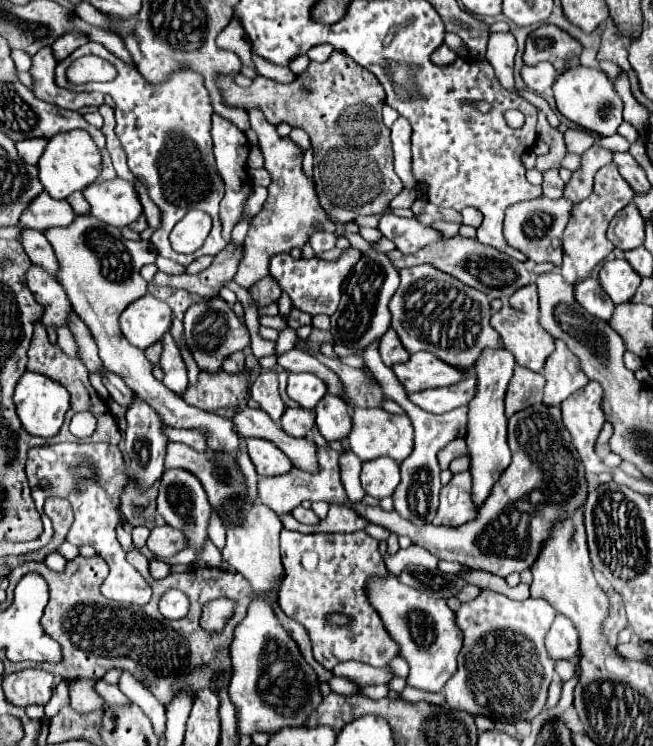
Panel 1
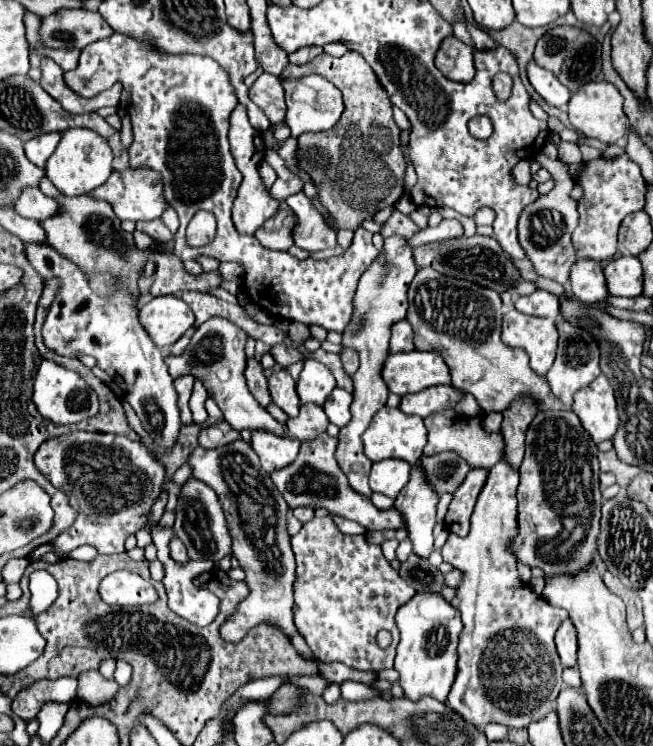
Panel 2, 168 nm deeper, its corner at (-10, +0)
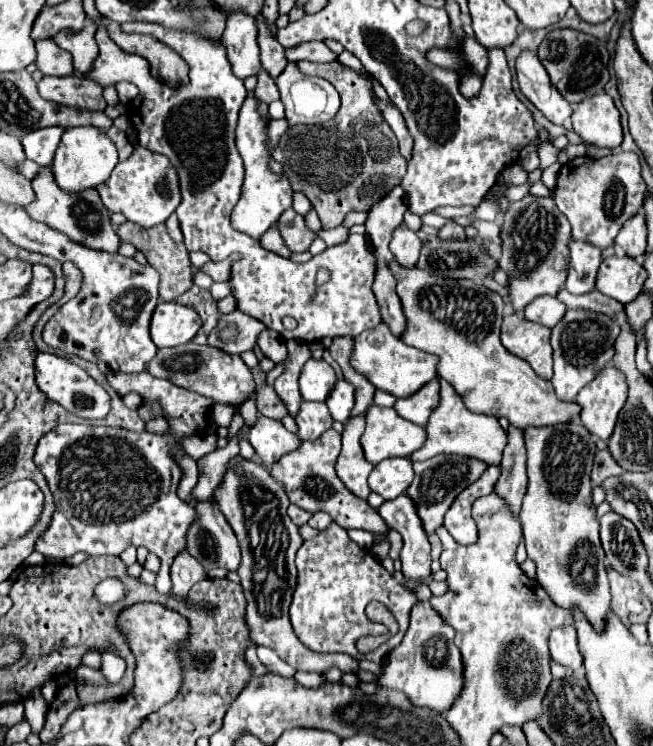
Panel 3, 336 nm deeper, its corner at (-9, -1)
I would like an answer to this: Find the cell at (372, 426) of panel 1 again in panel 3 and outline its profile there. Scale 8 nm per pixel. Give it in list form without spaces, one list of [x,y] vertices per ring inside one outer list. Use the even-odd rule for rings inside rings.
[[[376,404],[368,408],[362,448],[370,464],[378,464],[394,456],[408,458],[424,444],[424,440],[424,428],[400,418],[394,408],[382,408]]]

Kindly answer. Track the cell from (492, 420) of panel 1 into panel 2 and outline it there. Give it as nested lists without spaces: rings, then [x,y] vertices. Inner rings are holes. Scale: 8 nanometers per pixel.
[[[503,451],[503,457],[489,469],[489,475],[487,475],[487,481],[479,493],[479,499],[477,499],[477,505],[475,505],[475,511],[471,515],[471,531],[467,537],[456,537],[456,534],[449,532],[447,543],[443,545],[441,549],[441,555],[443,561],[451,563],[455,569],[461,569],[463,571],[463,581],[461,585],[457,587],[457,595],[455,599],[451,601],[453,607],[457,607],[461,611],[461,621],[463,621],[463,631],[461,631],[461,637],[459,637],[459,665],[457,665],[457,679],[453,683],[453,689],[449,693],[449,707],[453,711],[457,711],[459,715],[463,715],[463,719],[475,723],[477,727],[485,727],[487,723],[501,723],[501,725],[507,725],[507,727],[527,727],[529,723],[533,721],[539,721],[543,719],[555,705],[555,699],[559,695],[559,691],[563,689],[563,679],[561,679],[561,661],[559,661],[559,655],[555,651],[555,643],[553,643],[553,635],[557,631],[557,627],[561,625],[563,619],[567,619],[567,611],[563,611],[561,607],[553,607],[549,605],[545,599],[541,599],[539,595],[535,595],[531,591],[529,585],[521,583],[519,575],[517,575],[517,559],[513,555],[513,551],[509,551],[509,541],[515,537],[515,511],[517,511],[517,499],[515,499],[515,491],[517,491],[517,485],[519,485],[519,471],[505,459],[505,451]]]

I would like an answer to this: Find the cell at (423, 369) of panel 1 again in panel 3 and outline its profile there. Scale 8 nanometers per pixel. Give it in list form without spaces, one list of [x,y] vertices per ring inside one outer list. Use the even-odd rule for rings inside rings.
[[[384,322],[372,330],[362,332],[358,338],[354,338],[354,352],[350,356],[350,366],[358,374],[368,378],[374,384],[374,388],[390,392],[396,398],[406,398],[414,394],[418,388],[422,388],[426,380],[436,378],[436,364],[438,364],[436,356],[420,352],[418,348],[406,346],[400,338],[396,338],[390,332],[390,328]]]

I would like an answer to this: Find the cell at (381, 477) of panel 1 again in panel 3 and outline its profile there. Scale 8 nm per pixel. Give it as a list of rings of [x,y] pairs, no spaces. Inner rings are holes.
[[[386,458],[374,466],[368,484],[370,490],[380,494],[384,500],[392,500],[406,492],[414,478],[410,458]]]

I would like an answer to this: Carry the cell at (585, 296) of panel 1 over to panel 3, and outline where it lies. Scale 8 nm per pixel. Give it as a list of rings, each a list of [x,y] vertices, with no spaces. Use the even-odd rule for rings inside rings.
[[[570,240],[568,248],[570,248],[570,260],[568,260],[566,290],[572,294],[592,292],[596,284],[596,270],[602,262],[600,248],[584,240]]]

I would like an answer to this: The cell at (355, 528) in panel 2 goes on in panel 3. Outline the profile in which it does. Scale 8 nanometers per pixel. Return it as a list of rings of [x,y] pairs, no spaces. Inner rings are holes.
[[[350,530],[348,532],[350,534],[350,538],[360,546],[360,548],[372,548],[374,535],[370,534],[370,532],[364,532],[364,530]]]

